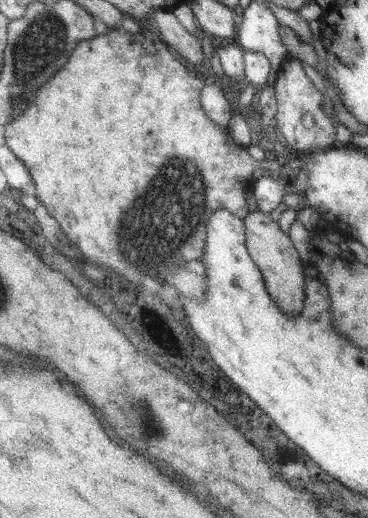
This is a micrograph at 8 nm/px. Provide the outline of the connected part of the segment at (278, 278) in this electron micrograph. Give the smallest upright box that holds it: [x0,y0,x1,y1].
[243,209,304,318]

